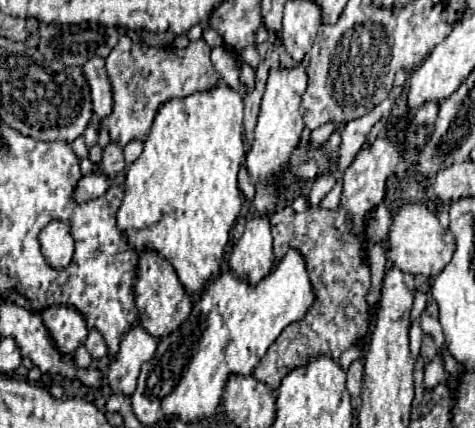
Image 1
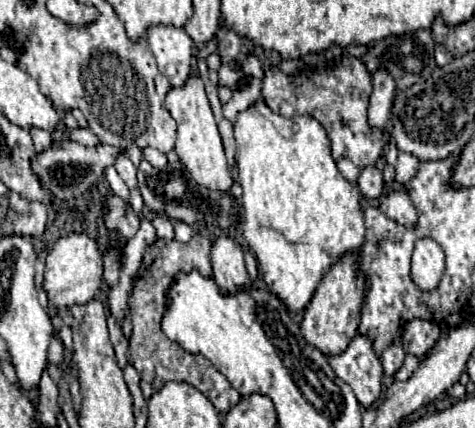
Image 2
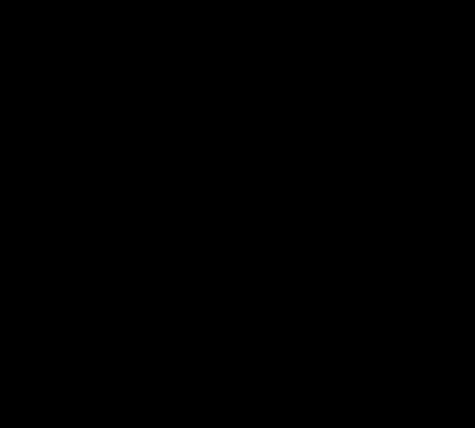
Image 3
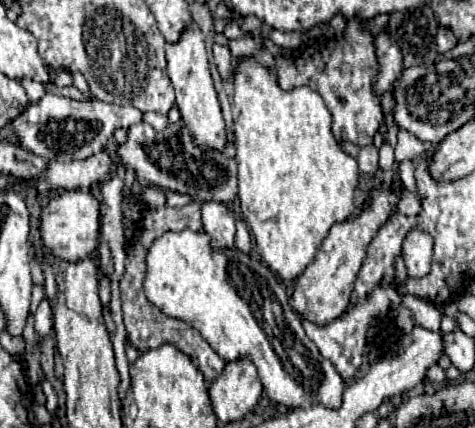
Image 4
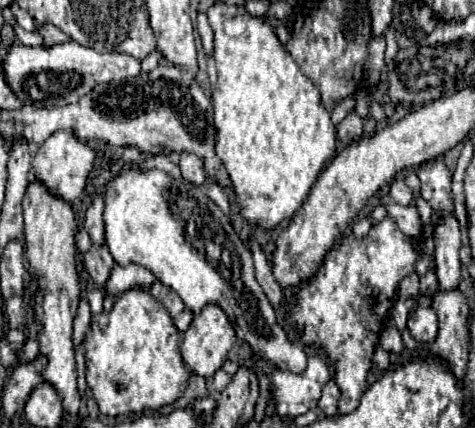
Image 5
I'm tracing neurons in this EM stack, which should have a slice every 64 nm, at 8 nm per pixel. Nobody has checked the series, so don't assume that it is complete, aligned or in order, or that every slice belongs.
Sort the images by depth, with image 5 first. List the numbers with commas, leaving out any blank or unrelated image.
5, 4, 2, 1

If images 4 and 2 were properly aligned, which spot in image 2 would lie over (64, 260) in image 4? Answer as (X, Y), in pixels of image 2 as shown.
(75, 298)

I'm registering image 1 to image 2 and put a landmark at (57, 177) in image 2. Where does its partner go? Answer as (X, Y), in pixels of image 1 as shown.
(422, 138)

